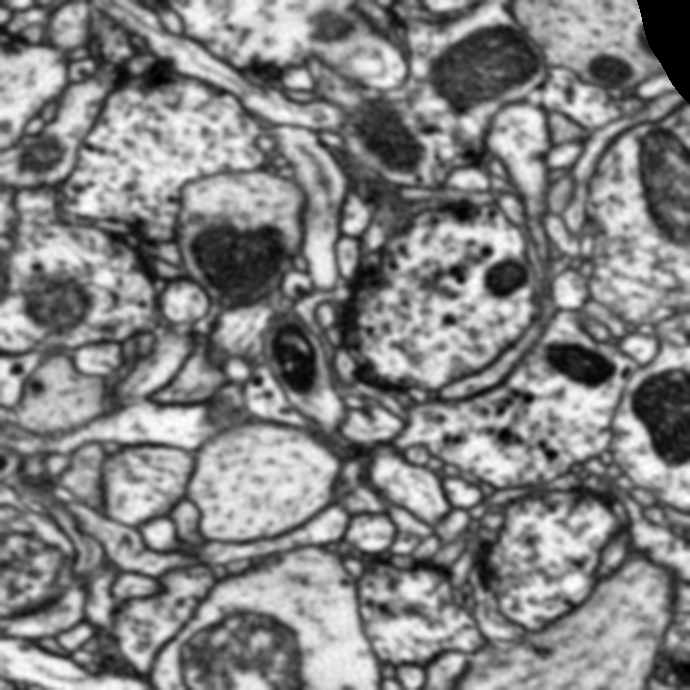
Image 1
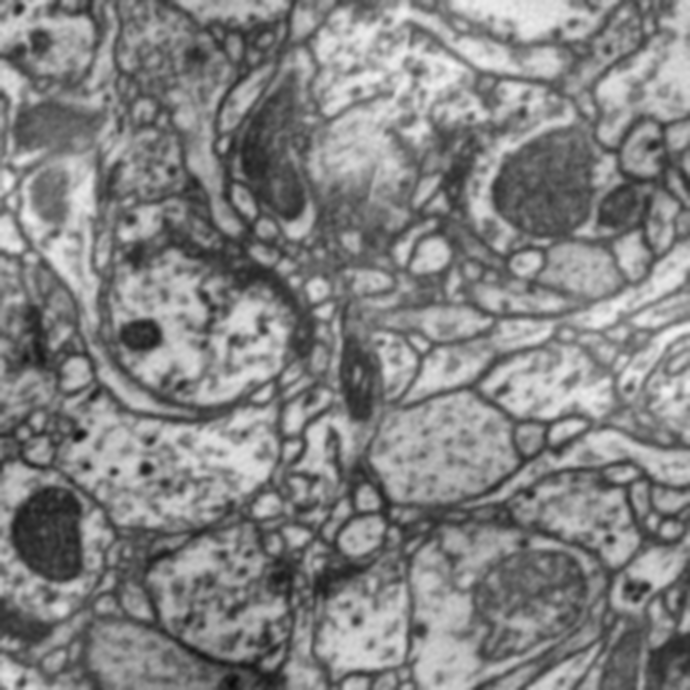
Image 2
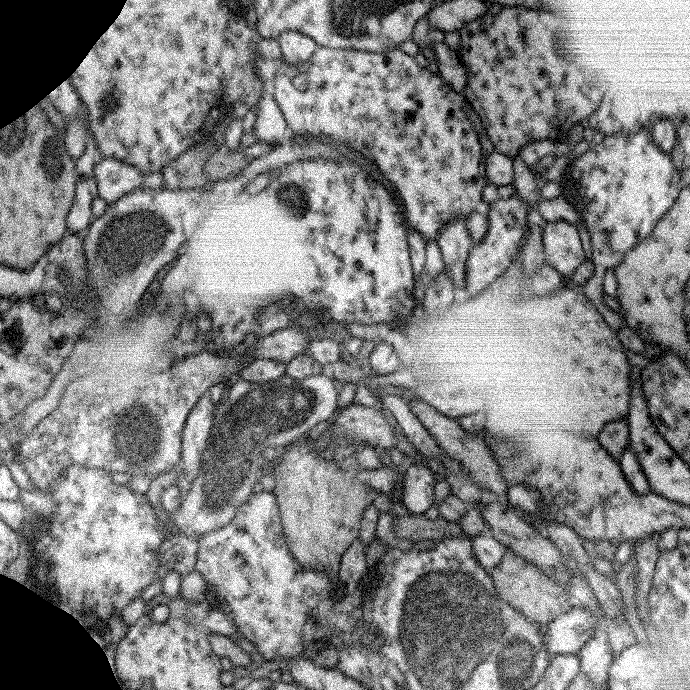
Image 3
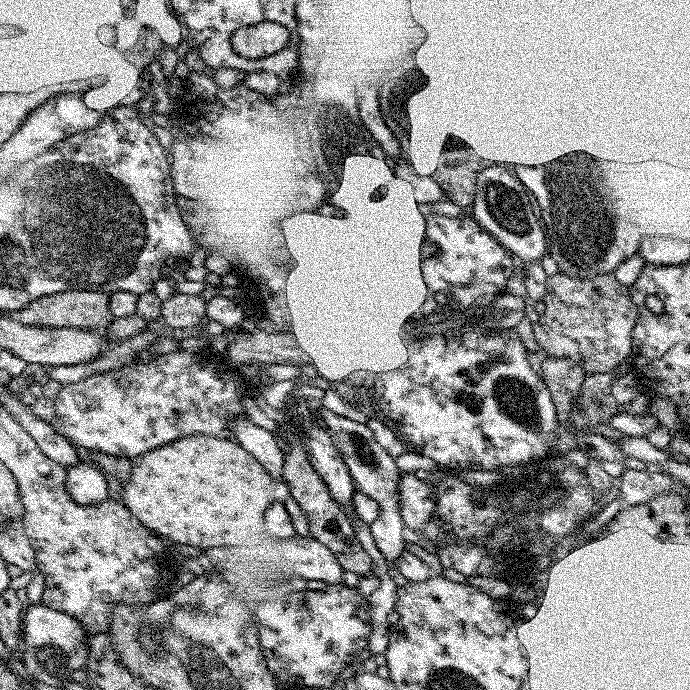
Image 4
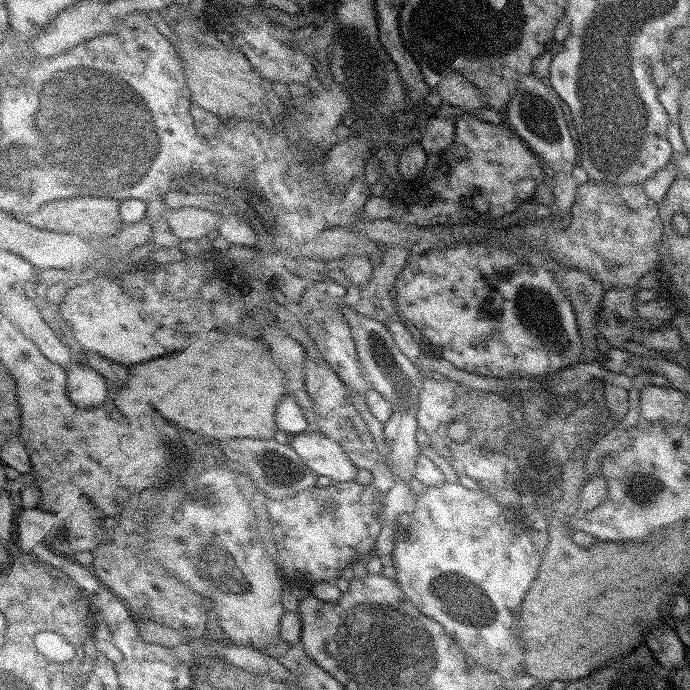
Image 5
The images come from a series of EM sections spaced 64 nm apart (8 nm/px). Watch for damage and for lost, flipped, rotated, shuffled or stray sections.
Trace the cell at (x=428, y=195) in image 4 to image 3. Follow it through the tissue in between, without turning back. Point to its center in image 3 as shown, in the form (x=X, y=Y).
(x=199, y=423)

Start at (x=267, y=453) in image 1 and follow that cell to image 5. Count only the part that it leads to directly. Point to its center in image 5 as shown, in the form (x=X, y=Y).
(x=222, y=387)

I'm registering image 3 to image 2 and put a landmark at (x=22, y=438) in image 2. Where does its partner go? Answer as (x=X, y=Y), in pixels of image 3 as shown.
(x=276, y=45)

